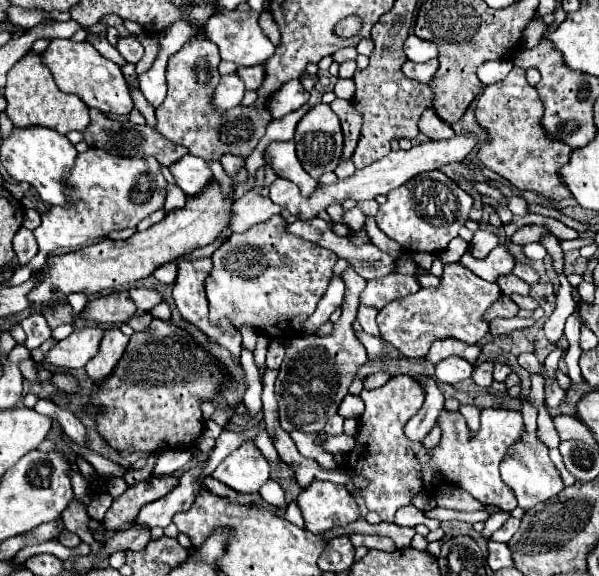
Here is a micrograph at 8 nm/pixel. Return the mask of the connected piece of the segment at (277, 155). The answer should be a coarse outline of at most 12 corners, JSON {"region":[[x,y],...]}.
{"region":[[271,142],[265,158],[279,176],[299,186],[303,198],[317,182],[299,164],[293,142]]}

